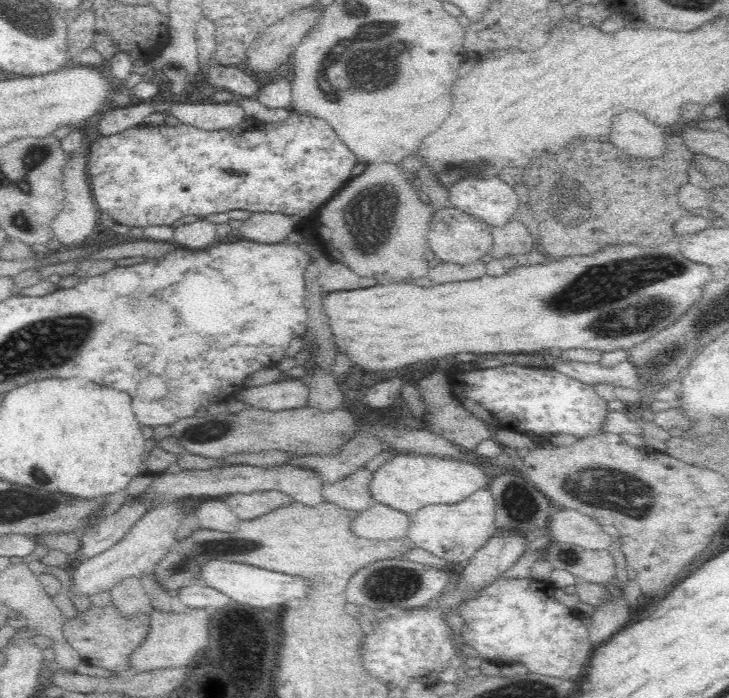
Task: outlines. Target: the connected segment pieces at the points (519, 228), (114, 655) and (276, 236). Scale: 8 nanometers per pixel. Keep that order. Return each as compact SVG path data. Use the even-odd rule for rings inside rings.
M516 216L504 227L490 227L493 246L490 257L504 258L512 254L527 254L536 248L537 238L530 234L526 226Z
M113 603L110 606L94 607L93 605L83 613L77 612L75 620L65 618L62 626L65 640L79 652L84 662L92 666L100 666L112 672L120 672L123 674L131 673L128 664L128 656L133 653L133 650L141 643L141 640L147 635L150 626L150 615L144 612L138 614L130 614L130 616L122 616Z
M268 211L252 213L234 236L244 236L246 240L254 240L261 244L282 243L286 234L294 230L290 218L293 217Z

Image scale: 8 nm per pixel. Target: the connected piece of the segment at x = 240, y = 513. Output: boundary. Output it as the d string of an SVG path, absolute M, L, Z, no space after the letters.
M260 491L252 494L236 493L221 496L224 503L241 521L258 520L263 515L273 512L276 508L292 504L290 495L277 491Z

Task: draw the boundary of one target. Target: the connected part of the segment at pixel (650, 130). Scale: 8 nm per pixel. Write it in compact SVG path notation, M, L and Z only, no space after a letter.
M622 112L614 118L610 140L630 156L643 159L662 156L668 144L662 129L636 112Z

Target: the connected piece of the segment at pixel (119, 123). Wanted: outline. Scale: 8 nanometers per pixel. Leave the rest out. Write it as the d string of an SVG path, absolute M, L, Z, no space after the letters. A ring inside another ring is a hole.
M144 101L143 103L139 103L136 106L105 110L97 117L100 118L100 122L98 122L98 132L100 132L100 136L106 136L106 134L118 134L118 132L122 132L122 130L126 130L132 126L138 126L138 124L142 126L143 118L145 116L150 116L150 114L155 112L155 104L156 102L148 103Z

